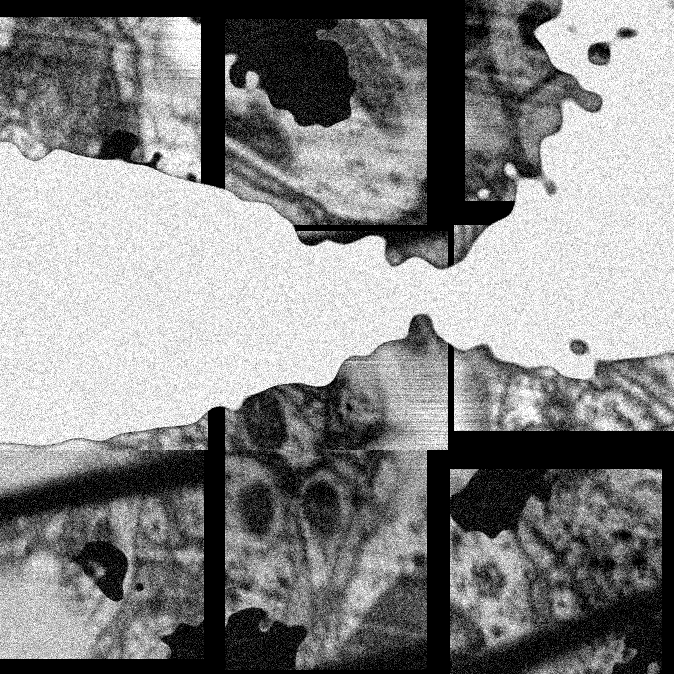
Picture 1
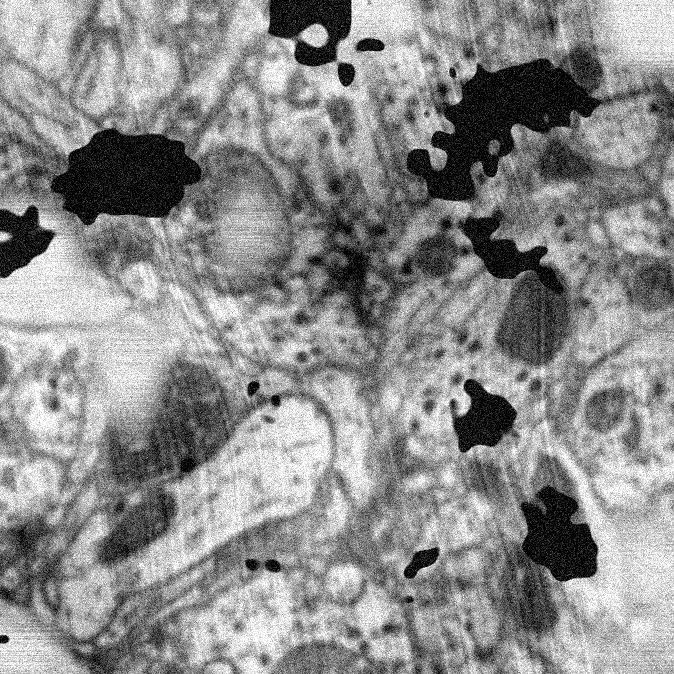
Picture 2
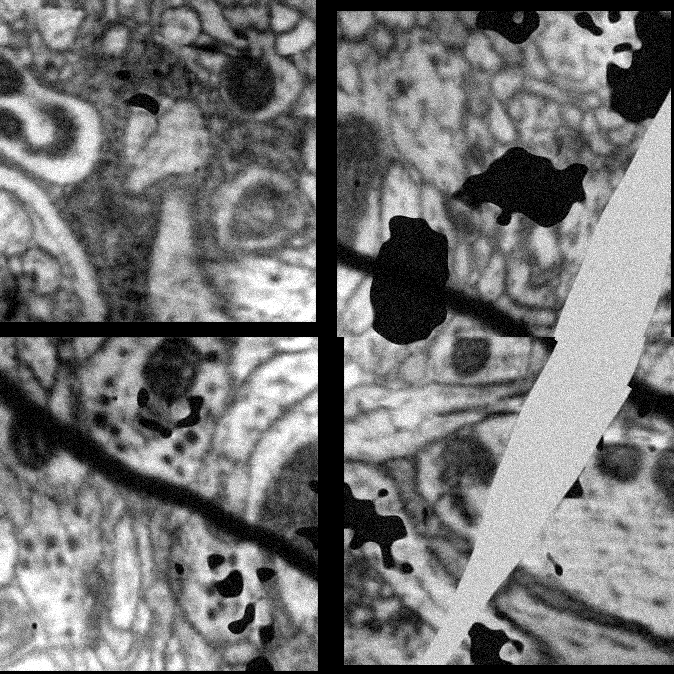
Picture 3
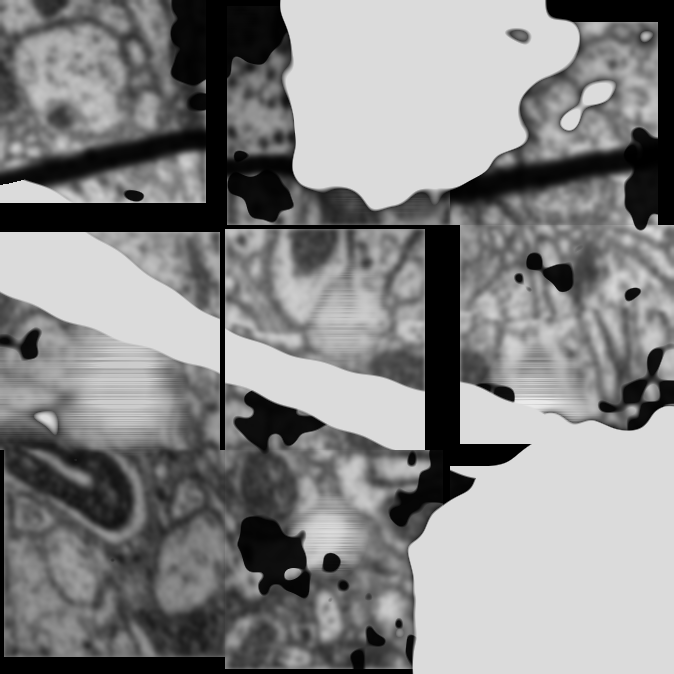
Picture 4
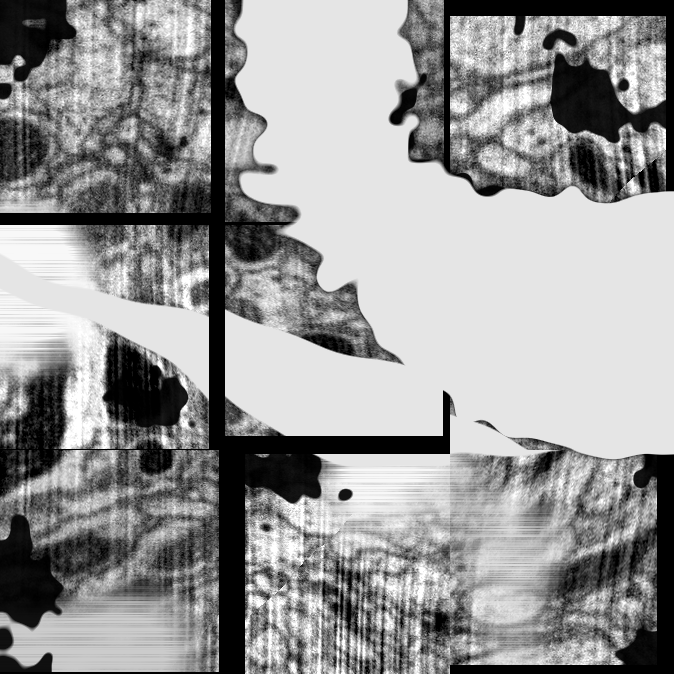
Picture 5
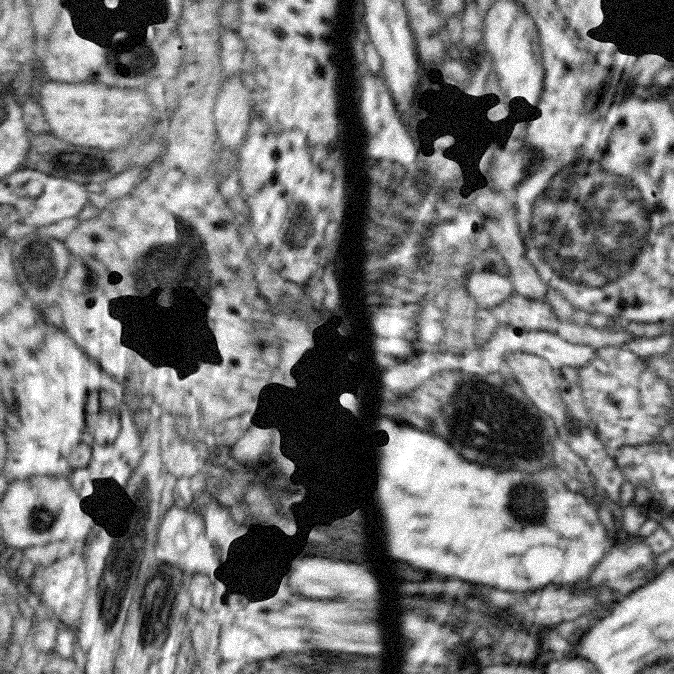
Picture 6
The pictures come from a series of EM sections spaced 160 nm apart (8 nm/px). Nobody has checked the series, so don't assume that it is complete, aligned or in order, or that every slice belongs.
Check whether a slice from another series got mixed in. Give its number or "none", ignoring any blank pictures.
5

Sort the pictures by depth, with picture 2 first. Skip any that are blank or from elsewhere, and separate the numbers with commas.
2, 6, 4, 3, 1

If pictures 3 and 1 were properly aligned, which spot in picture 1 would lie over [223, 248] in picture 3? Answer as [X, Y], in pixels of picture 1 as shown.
[470, 364]

